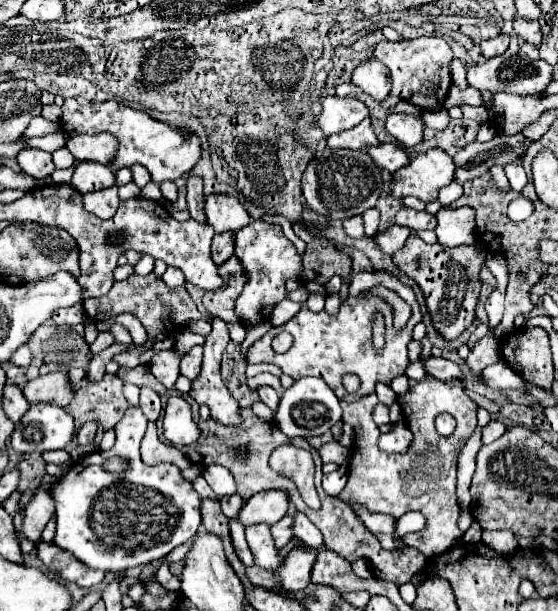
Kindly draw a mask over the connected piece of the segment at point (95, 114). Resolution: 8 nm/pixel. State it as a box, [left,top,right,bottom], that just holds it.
[62,98,202,184]

